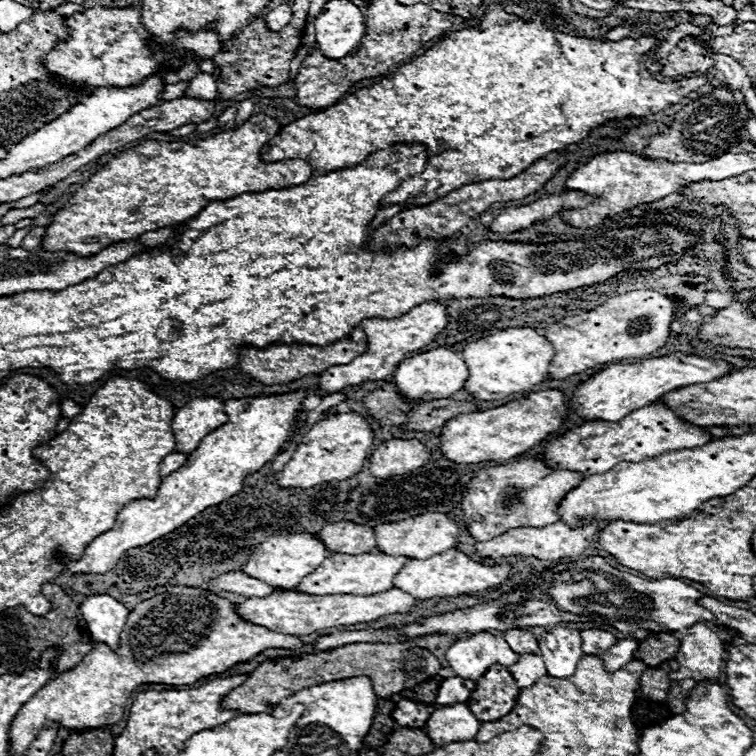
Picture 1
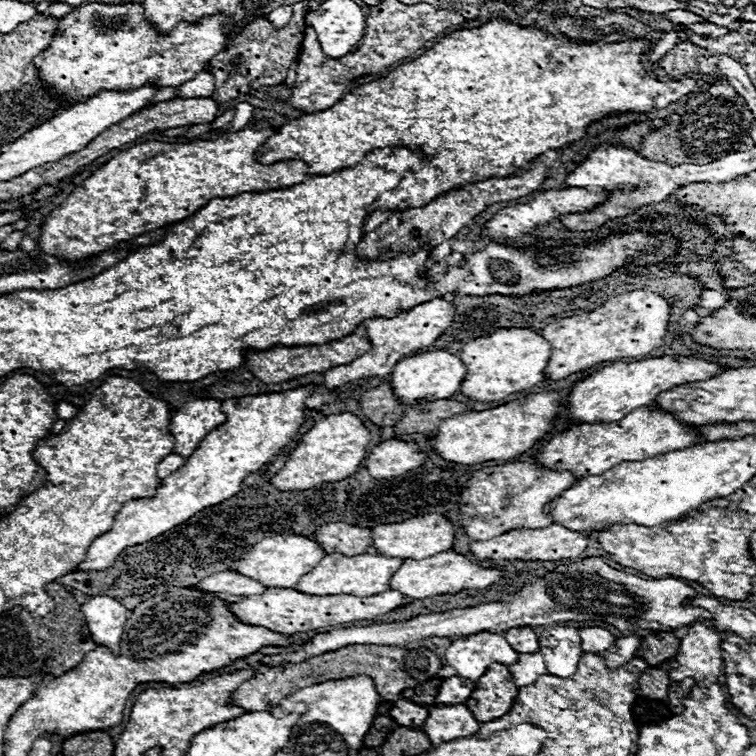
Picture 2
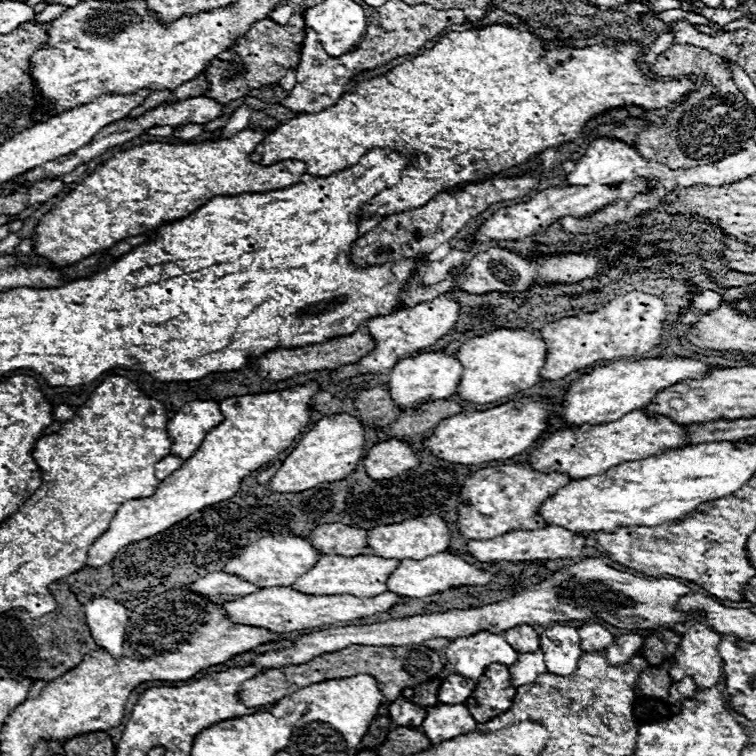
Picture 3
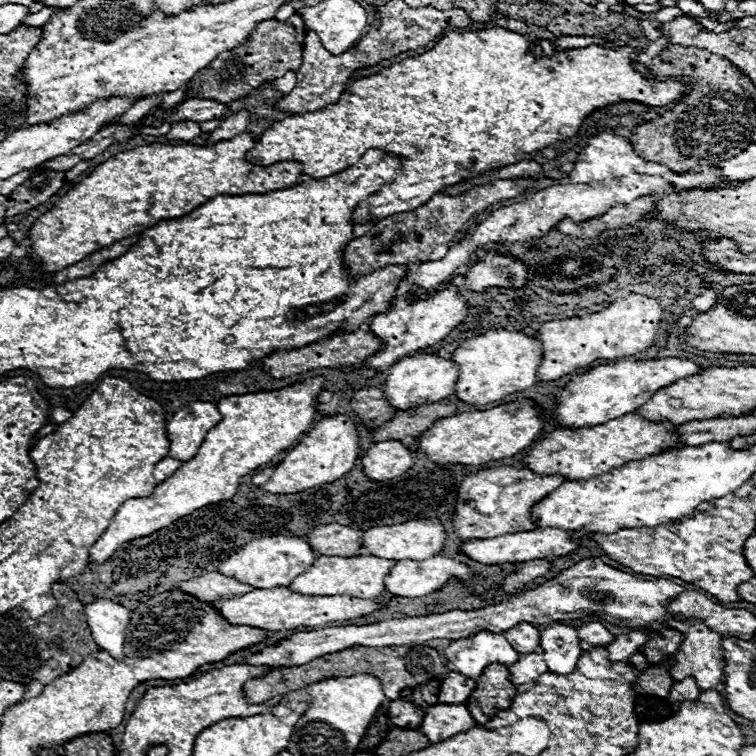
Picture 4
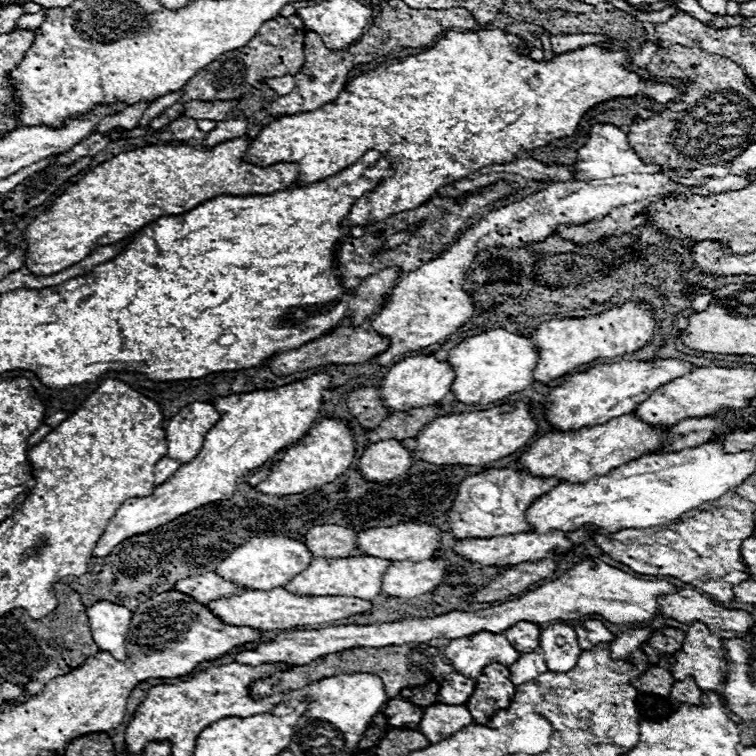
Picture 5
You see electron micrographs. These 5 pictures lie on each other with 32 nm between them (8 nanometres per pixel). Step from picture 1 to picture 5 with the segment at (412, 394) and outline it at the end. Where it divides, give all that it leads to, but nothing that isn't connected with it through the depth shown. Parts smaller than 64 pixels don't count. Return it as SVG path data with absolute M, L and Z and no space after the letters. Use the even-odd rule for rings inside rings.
M412 356L390 366L390 370L386 372L380 384L380 398L384 408L388 410L408 412L412 408L432 406L440 402L450 392L452 380L454 380L454 372L446 362L438 362L434 356Z

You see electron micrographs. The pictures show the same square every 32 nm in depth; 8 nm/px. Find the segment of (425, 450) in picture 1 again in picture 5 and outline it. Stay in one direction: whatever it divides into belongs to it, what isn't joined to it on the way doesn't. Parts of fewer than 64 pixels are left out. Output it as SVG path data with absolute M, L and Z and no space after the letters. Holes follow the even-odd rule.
M396 440L370 444L356 462L366 482L388 482L412 466L410 452Z

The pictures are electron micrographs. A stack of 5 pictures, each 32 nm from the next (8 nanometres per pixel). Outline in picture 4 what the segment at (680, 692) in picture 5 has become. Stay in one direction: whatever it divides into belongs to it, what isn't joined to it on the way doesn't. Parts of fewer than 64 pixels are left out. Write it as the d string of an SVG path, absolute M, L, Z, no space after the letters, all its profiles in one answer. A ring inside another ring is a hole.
M684 678L680 682L674 682L674 686L670 690L670 700L674 700L674 702L684 702L684 700L696 702L698 694L700 694L700 688L696 686L696 682L692 678Z

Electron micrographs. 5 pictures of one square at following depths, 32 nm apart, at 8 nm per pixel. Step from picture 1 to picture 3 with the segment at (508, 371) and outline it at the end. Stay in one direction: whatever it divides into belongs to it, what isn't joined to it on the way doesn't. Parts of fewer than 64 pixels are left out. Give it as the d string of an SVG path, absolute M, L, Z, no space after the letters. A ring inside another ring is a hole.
M494 330L486 336L466 340L454 358L464 368L456 394L474 404L488 404L508 394L528 390L540 382L538 370L546 360L546 344L526 330Z

